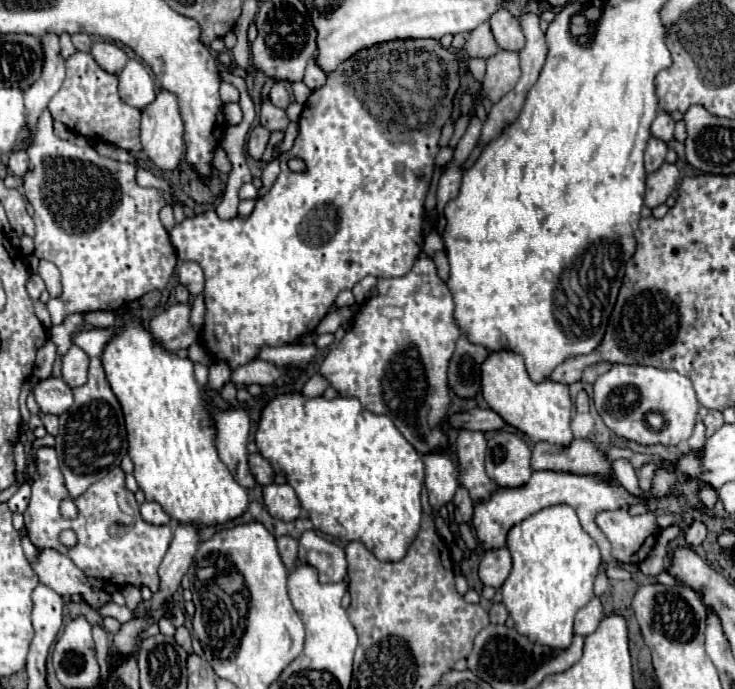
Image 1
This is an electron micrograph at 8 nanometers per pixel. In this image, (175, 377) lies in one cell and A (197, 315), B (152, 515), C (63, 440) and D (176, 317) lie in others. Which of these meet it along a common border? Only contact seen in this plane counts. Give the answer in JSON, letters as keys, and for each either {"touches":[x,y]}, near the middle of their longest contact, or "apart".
{"A":"apart","B":{"touches":[162,509]},"C":{"touches":[118,401]},"D":{"touches":[158,342]}}

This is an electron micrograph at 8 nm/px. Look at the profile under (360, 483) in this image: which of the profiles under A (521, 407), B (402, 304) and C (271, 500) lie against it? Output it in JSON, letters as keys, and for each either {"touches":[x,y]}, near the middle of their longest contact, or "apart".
{"A":"apart","B":{"touches":[388,417]},"C":{"touches":[296,494]}}

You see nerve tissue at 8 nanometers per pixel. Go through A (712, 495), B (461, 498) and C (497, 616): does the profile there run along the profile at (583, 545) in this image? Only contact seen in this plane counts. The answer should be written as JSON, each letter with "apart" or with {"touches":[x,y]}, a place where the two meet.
{"A":"apart","B":"apart","C":{"touches":[505,608]}}

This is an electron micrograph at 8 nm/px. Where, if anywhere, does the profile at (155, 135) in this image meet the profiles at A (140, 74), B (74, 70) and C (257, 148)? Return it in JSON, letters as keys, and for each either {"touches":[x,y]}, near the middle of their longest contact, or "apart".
{"A":{"touches":[151,101]},"B":{"touches":[139,133]},"C":"apart"}

